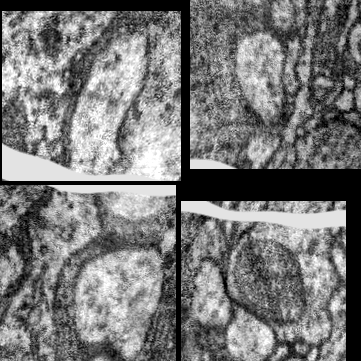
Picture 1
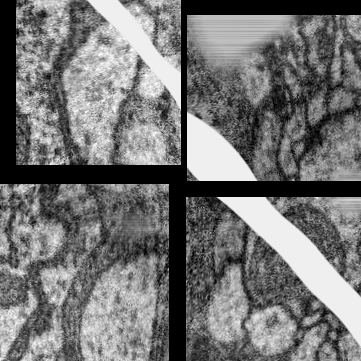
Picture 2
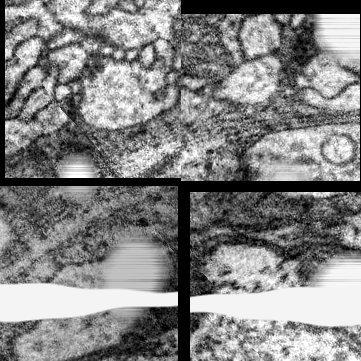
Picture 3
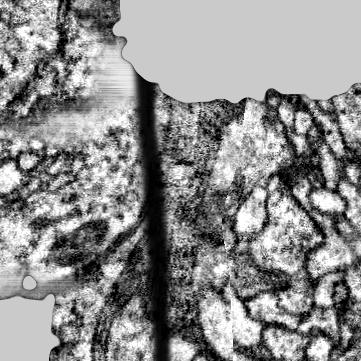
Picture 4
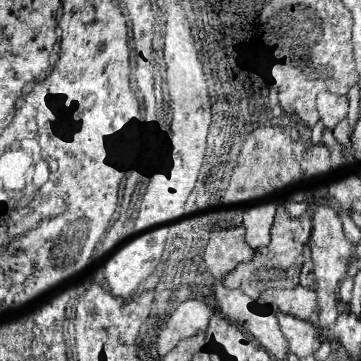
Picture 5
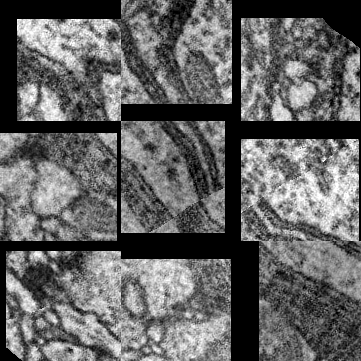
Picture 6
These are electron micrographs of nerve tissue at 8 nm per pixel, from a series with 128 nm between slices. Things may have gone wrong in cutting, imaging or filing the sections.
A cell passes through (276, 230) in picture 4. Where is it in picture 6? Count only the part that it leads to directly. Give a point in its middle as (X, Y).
(13, 181)

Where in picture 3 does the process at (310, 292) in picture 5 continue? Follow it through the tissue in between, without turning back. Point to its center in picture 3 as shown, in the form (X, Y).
(261, 33)

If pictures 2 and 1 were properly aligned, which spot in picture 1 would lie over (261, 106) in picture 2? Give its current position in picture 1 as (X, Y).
(263, 91)

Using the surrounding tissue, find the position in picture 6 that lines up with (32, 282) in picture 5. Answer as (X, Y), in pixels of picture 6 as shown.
(203, 7)

